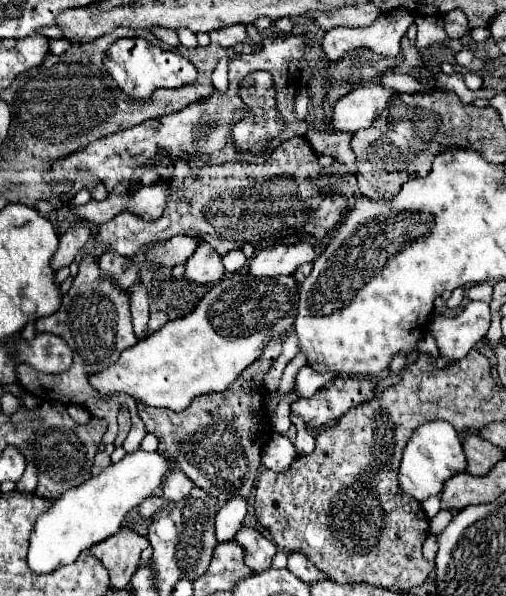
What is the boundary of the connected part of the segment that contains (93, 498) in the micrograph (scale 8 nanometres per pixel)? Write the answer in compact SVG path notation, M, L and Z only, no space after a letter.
M136 451L126 453L118 463L106 467L100 475L90 477L78 487L66 491L54 505L36 519L30 535L28 565L34 573L52 573L60 565L74 563L76 557L96 545L98 541L120 531L126 515L138 507L144 499L152 497L160 483L170 475L172 459L166 459L160 451Z

